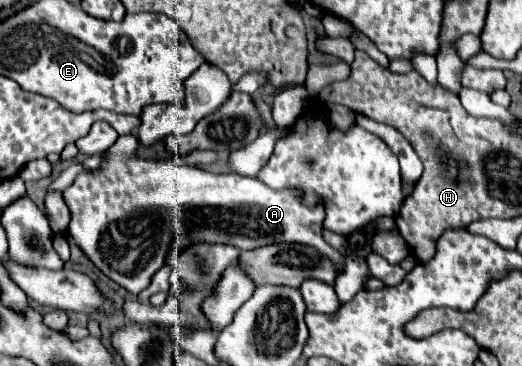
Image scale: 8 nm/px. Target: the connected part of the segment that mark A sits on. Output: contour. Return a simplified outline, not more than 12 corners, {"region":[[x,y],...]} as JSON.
{"region":[[134,155],[64,191],[68,233],[138,295],[170,241],[314,245],[324,205]]}

